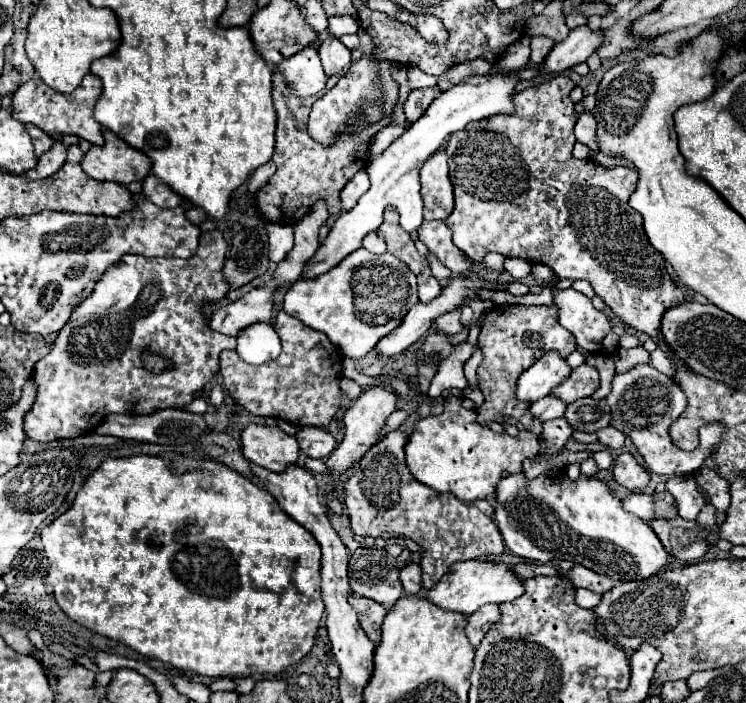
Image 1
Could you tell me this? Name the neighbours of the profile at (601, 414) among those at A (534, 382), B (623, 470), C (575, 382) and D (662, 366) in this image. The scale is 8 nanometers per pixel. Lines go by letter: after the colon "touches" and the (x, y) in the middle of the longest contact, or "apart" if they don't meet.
A: apart
B: apart
C: touches (579, 399)
D: apart

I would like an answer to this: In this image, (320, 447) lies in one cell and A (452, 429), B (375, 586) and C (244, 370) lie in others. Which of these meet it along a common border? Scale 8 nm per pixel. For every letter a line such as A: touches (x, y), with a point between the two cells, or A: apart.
A: apart
B: apart
C: touches (312, 426)

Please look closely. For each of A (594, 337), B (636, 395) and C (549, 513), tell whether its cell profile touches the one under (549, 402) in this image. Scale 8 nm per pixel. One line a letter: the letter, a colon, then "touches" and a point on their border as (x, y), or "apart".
A: apart
B: apart
C: apart

